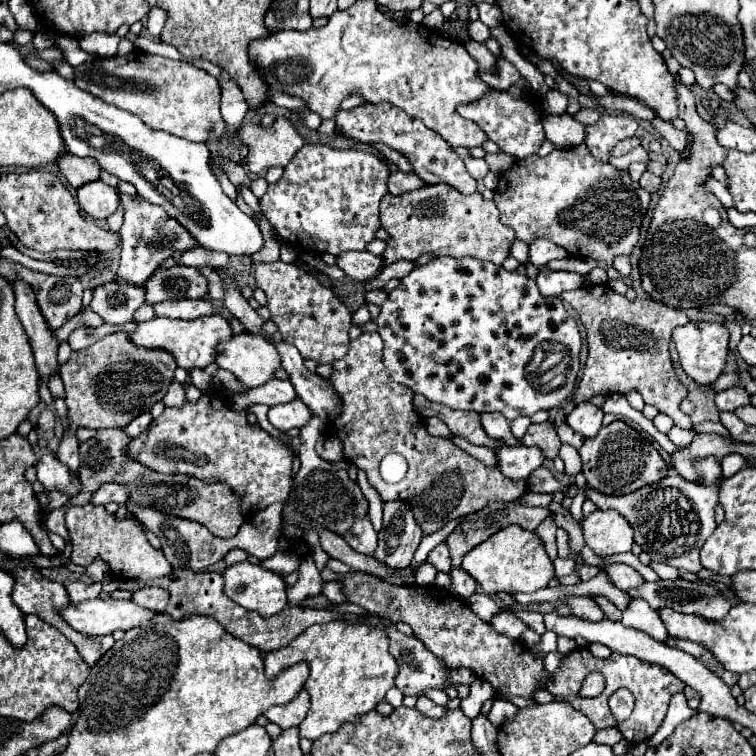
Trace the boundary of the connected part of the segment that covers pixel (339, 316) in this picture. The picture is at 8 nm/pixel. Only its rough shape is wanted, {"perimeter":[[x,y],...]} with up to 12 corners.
{"perimeter":[[255,263],[303,359],[347,355],[351,313],[295,263]]}

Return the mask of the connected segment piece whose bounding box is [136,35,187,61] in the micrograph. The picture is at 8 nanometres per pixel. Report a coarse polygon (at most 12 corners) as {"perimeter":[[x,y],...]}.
{"perimeter":[[139,35],[136,45],[148,54],[187,61],[172,45]]}

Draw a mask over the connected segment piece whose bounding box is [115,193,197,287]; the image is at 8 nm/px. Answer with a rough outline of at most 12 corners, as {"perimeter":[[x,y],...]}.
{"perimeter":[[119,193],[115,281],[143,287],[197,241],[159,205]]}

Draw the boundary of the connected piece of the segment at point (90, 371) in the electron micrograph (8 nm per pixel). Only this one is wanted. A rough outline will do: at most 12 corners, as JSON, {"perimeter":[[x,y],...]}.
{"perimeter":[[123,331],[59,373],[71,427],[127,427],[177,363]]}

